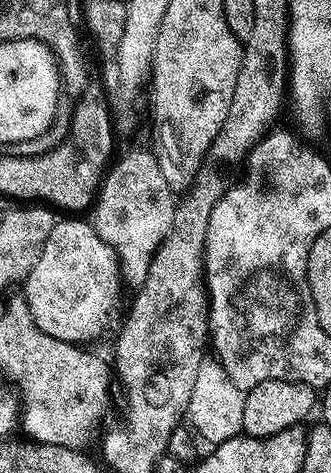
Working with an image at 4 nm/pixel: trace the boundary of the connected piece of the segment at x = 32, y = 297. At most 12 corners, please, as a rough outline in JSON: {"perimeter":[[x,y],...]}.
{"perimeter":[[53,225],[22,294],[37,329],[91,345],[121,315],[119,256]]}

